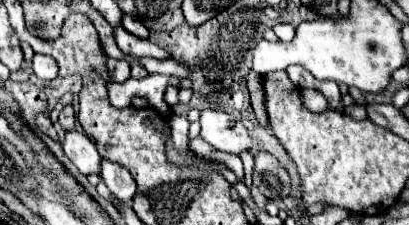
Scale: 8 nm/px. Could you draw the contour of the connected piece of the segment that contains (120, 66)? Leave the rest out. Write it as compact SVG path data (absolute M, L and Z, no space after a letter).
M107 58L107 64L109 64L109 76L113 82L125 82L131 78L131 69L125 60Z

